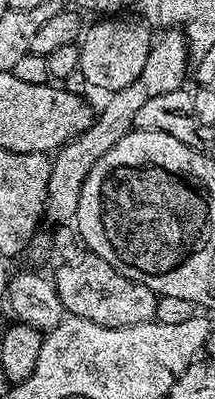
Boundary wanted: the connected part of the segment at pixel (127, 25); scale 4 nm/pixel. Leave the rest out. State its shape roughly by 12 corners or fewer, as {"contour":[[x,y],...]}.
{"contour":[[96,20],[79,43],[92,90],[117,94],[139,77],[152,47],[147,26]]}

